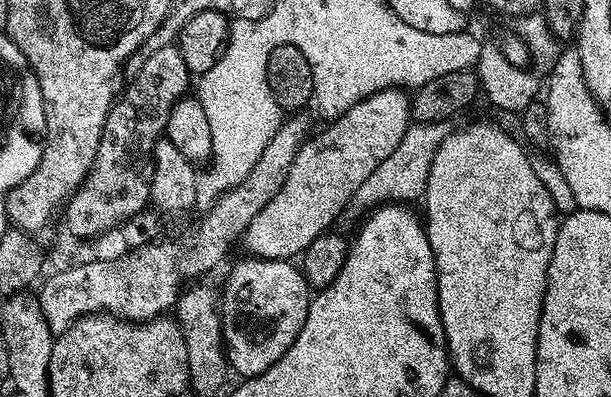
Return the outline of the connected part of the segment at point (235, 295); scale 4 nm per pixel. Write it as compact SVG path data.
M245 257L242 263L237 263L229 271L229 284L219 295L219 310L221 313L221 337L225 340L225 354L230 368L237 371L241 377L261 375L275 361L291 349L295 337L303 329L303 321L307 317L311 288L305 276L301 274L300 266L287 259L259 259Z

